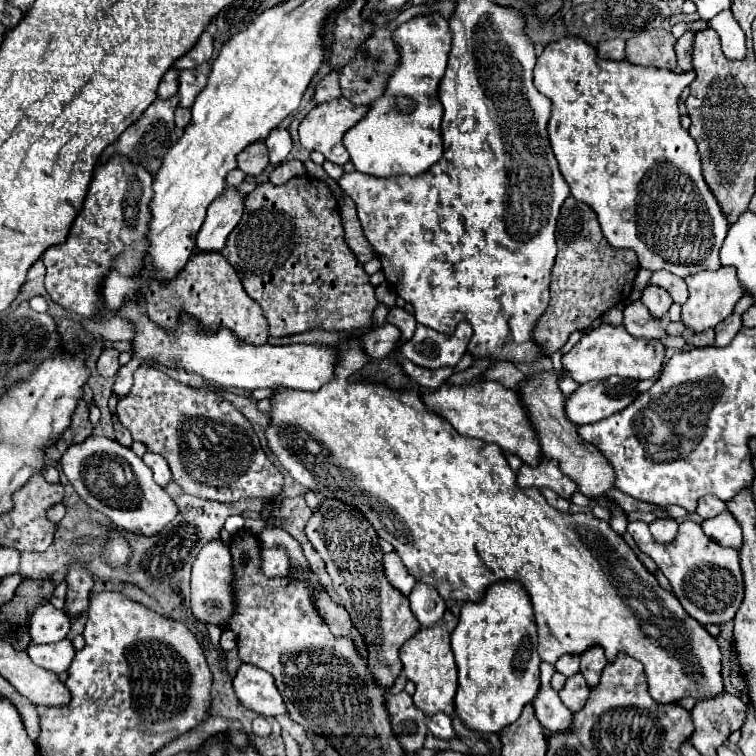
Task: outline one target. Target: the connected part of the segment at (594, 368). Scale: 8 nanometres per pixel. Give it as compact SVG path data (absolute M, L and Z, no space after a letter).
M600 325L586 333L564 357L562 365L570 373L570 377L576 383L588 383L588 381L602 381L610 375L618 375L632 381L644 381L644 379L656 379L662 371L664 363L664 345L658 339L636 339L632 337L622 325Z

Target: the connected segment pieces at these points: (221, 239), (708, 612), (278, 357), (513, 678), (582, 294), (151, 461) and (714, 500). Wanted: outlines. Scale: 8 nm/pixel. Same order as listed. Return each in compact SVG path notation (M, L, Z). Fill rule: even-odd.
M234 187L226 189L226 195L212 203L206 213L206 223L196 239L196 251L220 251L230 235L230 231L238 225L244 211L244 195L240 195Z
M690 519L680 523L680 529L670 543L656 543L648 523L632 521L628 523L628 533L636 541L636 545L660 567L666 579L672 585L674 595L682 603L682 607L702 625L710 623L726 623L732 621L742 597L744 597L744 579L740 571L738 551L726 549L712 539L708 539L702 527Z
M138 303L134 307L122 307L118 311L120 317L130 319L136 325L138 335L134 337L134 353L132 361L120 367L118 377L112 385L112 393L116 397L126 397L132 389L132 375L144 363L146 357L158 361L166 367L184 369L200 375L206 381L214 381L228 387L244 387L244 389L266 389L266 387L288 387L300 391L318 391L334 377L334 369L338 363L338 349L328 345L308 345L308 343L290 343L290 345L246 345L232 331L220 329L218 333L208 333L194 319L182 315L178 329L166 333L160 327L150 323L148 315L140 313Z
M502 581L490 587L482 603L464 603L460 623L452 631L458 665L456 717L466 729L502 733L538 693L538 639L530 599L520 583Z
M568 197L560 209L556 241L558 255L552 267L550 305L546 307L544 315L540 315L532 331L532 341L538 343L546 357L562 349L570 333L590 327L610 307L626 301L634 287L634 277L640 269L634 251L610 247L600 231L596 213L574 197Z
M148 451L142 459L144 459L144 463L152 469L152 473L154 473L154 481L156 481L160 487L164 487L164 485L172 479L172 475L170 475L170 467L168 467L168 463L166 463L164 457L160 457L160 455Z
M704 495L700 501L698 501L698 509L696 513L702 517L702 519L710 519L710 517L716 517L720 515L722 511L726 511L726 503L722 503L718 497L714 495Z

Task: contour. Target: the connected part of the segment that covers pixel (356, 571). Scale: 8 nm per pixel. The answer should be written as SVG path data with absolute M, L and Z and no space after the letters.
M326 497L318 511L314 511L308 519L306 537L326 561L334 591L342 597L342 605L350 613L354 627L368 643L368 667L374 679L382 689L390 689L402 671L398 651L412 635L418 633L420 623L410 611L408 597L404 597L384 575L384 551L378 545L376 529L356 507L346 505L340 499Z

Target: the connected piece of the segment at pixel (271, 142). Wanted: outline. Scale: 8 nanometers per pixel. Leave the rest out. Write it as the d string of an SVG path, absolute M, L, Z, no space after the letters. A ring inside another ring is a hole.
M282 127L274 129L266 139L266 147L268 147L270 163L280 165L286 159L286 155L290 153L290 149L292 149L292 139L290 139L288 129L282 129Z

